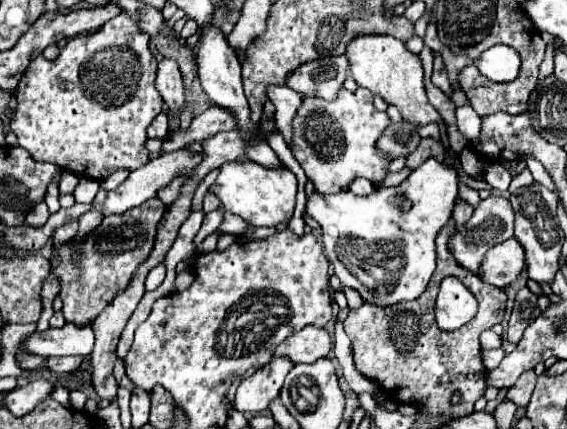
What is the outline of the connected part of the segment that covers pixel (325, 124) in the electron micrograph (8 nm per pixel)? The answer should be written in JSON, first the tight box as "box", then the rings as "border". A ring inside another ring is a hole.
{"box":[289,87,389,195],"border":[[[361,87],[355,93],[341,89],[335,101],[303,97],[303,105],[293,117],[293,137],[289,149],[303,167],[307,179],[315,185],[315,191],[323,195],[347,191],[355,177],[365,177],[373,183],[385,177],[389,159],[377,151],[375,145],[389,123],[389,115],[375,109],[371,91]]]}

